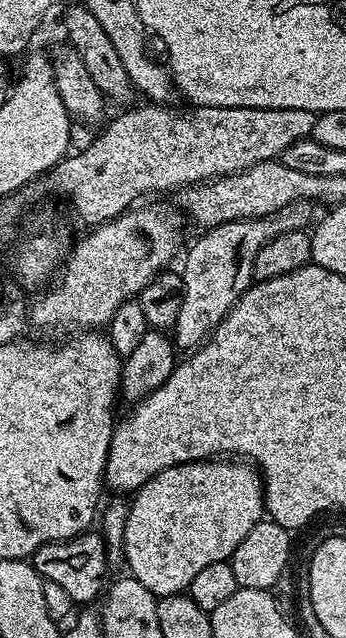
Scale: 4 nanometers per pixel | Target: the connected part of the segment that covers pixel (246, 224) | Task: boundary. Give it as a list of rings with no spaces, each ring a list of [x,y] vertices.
[[[297,201],[267,217],[225,221],[212,226],[211,229],[205,230],[201,234],[203,237],[187,251],[186,262],[180,266],[182,302],[180,303],[180,315],[176,315],[176,323],[172,330],[172,340],[179,350],[193,351],[213,333],[216,326],[226,318],[228,311],[232,311],[234,304],[244,296],[254,281],[254,264],[260,247],[264,247],[264,243],[276,239],[276,235],[281,233],[296,231],[297,229],[305,230],[315,220],[314,209],[315,206],[311,202]]]

